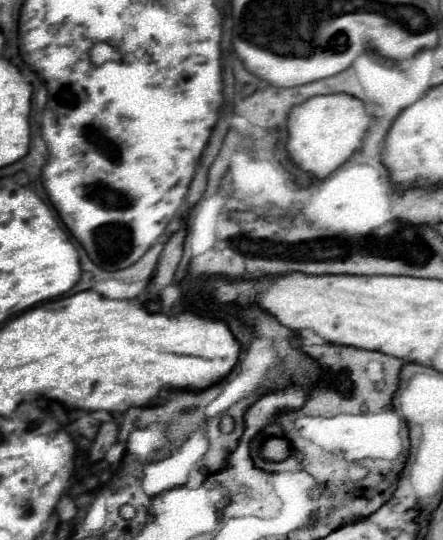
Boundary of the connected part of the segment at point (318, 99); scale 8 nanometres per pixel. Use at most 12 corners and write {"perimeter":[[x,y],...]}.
{"perimeter":[[338,92],[288,116],[286,152],[318,182],[354,156],[376,116]]}

